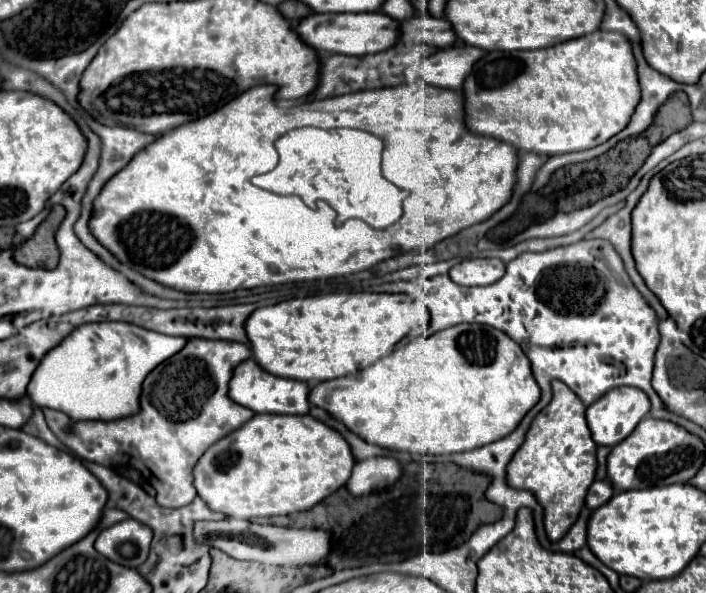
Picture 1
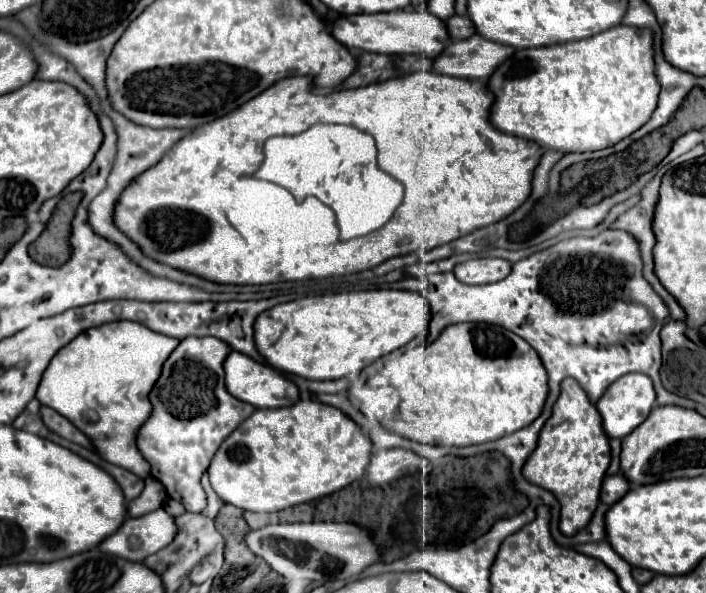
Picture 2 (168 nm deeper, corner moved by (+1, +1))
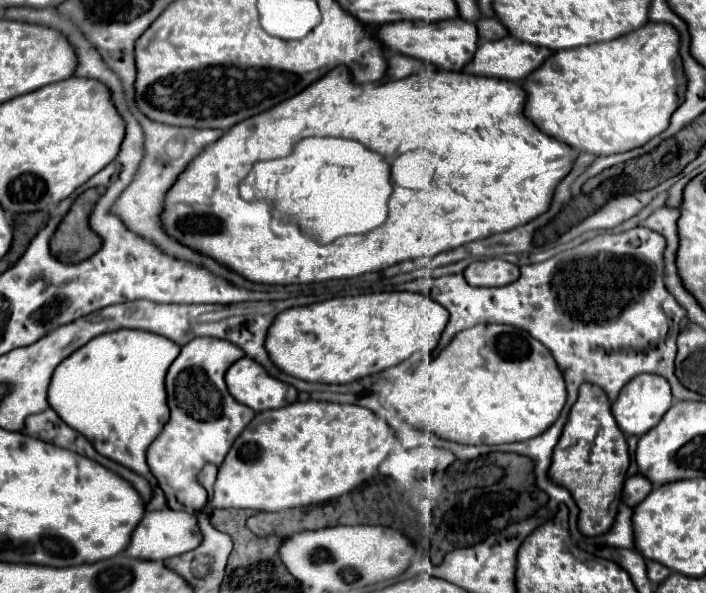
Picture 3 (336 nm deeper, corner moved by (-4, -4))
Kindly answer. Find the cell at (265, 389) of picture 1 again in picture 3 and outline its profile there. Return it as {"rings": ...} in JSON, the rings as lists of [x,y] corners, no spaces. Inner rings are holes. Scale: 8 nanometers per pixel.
{"rings":[[[250,357],[238,359],[226,371],[226,385],[236,401],[258,413],[298,401],[298,391],[292,385],[270,377],[266,369]]]}

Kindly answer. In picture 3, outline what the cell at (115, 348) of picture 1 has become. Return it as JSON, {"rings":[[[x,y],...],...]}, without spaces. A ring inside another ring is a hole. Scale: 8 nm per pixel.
{"rings":[[[118,329],[112,333],[102,333],[100,337],[88,341],[88,345],[82,345],[76,353],[72,353],[72,357],[66,357],[56,367],[52,383],[48,387],[48,403],[64,423],[88,437],[98,453],[132,469],[134,473],[140,473],[144,479],[148,479],[150,485],[154,485],[156,477],[152,477],[152,471],[148,469],[146,449],[168,421],[170,411],[166,405],[164,377],[178,353],[180,347],[174,341],[148,331]]]}

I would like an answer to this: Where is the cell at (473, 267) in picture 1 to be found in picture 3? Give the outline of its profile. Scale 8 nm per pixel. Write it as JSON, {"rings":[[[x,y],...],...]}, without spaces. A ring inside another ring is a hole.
{"rings":[[[486,259],[486,261],[472,261],[464,269],[464,279],[472,287],[502,287],[520,277],[520,271],[514,263],[504,259]]]}

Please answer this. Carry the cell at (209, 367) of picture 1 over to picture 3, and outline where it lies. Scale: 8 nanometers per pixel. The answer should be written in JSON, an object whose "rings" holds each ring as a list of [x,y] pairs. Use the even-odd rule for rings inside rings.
{"rings":[[[196,337],[182,347],[180,355],[168,369],[166,393],[170,419],[162,433],[150,443],[146,457],[150,471],[160,479],[160,489],[166,493],[168,507],[198,515],[206,505],[206,489],[196,481],[196,475],[206,463],[220,465],[232,447],[234,439],[246,429],[256,415],[246,405],[238,403],[226,387],[224,375],[232,361],[238,361],[244,351],[230,341],[214,337]]]}

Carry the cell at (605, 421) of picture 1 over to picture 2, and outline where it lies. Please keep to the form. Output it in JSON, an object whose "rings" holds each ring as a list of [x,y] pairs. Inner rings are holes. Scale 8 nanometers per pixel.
{"rings":[[[625,374],[619,380],[607,388],[607,392],[597,402],[597,410],[603,416],[603,428],[609,438],[625,438],[629,432],[633,432],[651,412],[655,404],[655,388],[649,376],[645,374]]]}

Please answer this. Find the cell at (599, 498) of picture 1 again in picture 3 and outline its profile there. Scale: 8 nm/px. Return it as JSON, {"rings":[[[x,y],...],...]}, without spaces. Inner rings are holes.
{"rings":[[[634,475],[634,477],[628,477],[626,483],[624,483],[622,501],[624,501],[626,505],[636,507],[648,493],[650,493],[650,489],[648,489],[648,479],[646,479],[644,475]]]}

